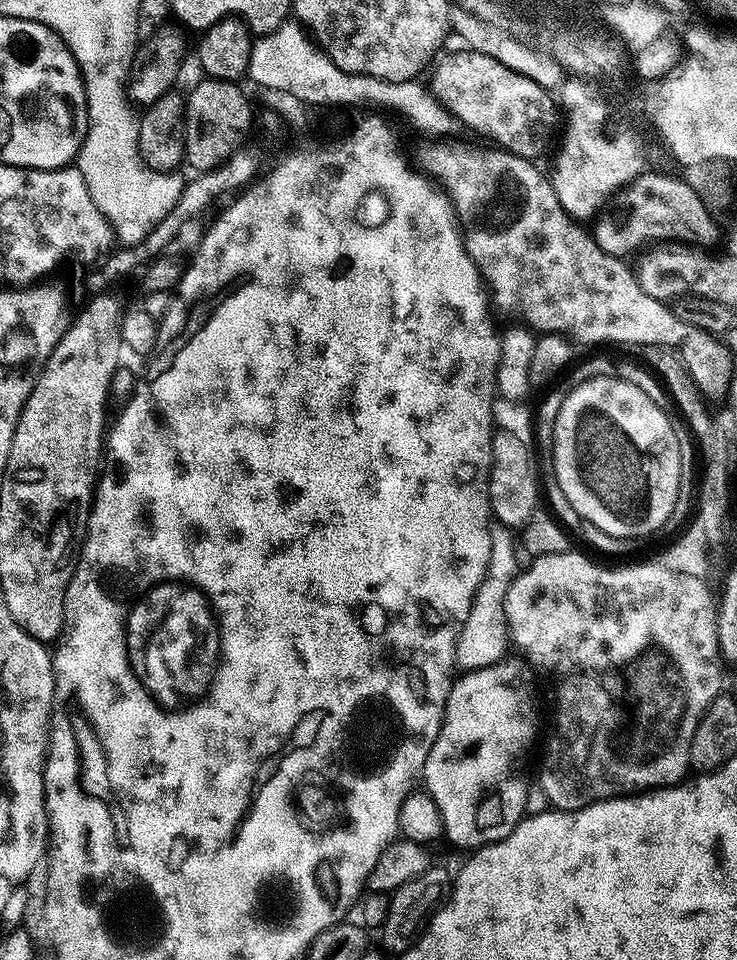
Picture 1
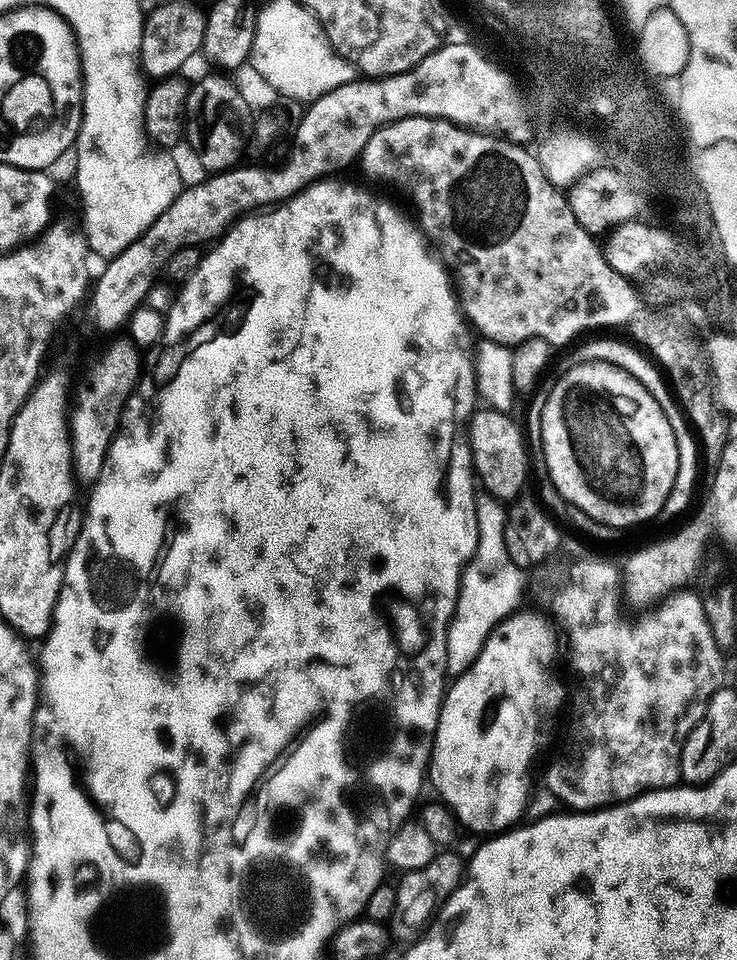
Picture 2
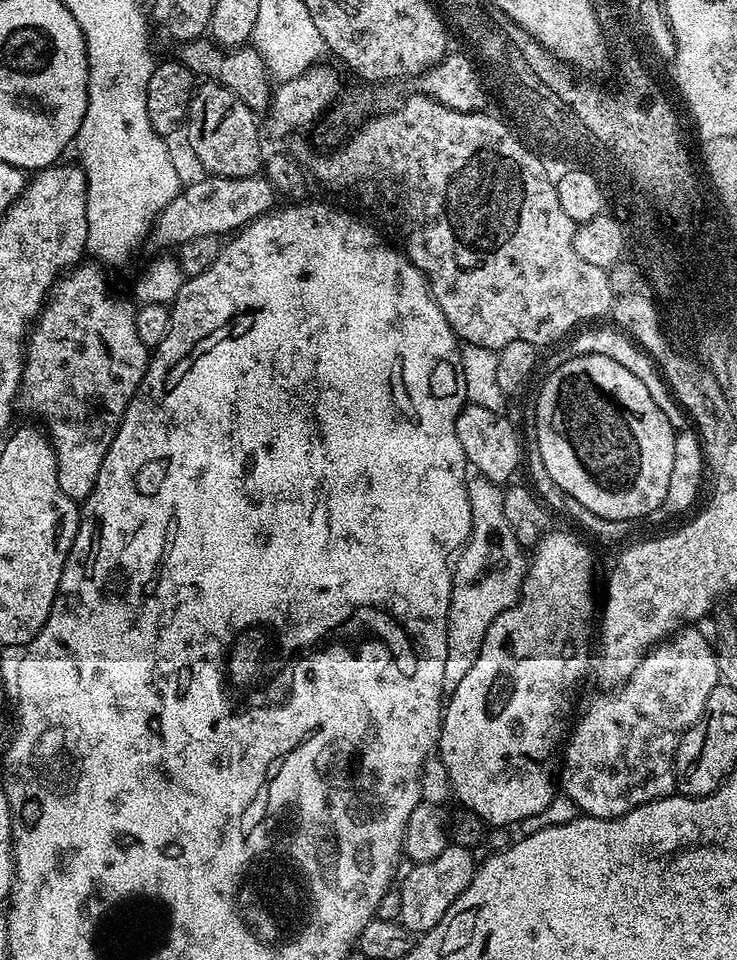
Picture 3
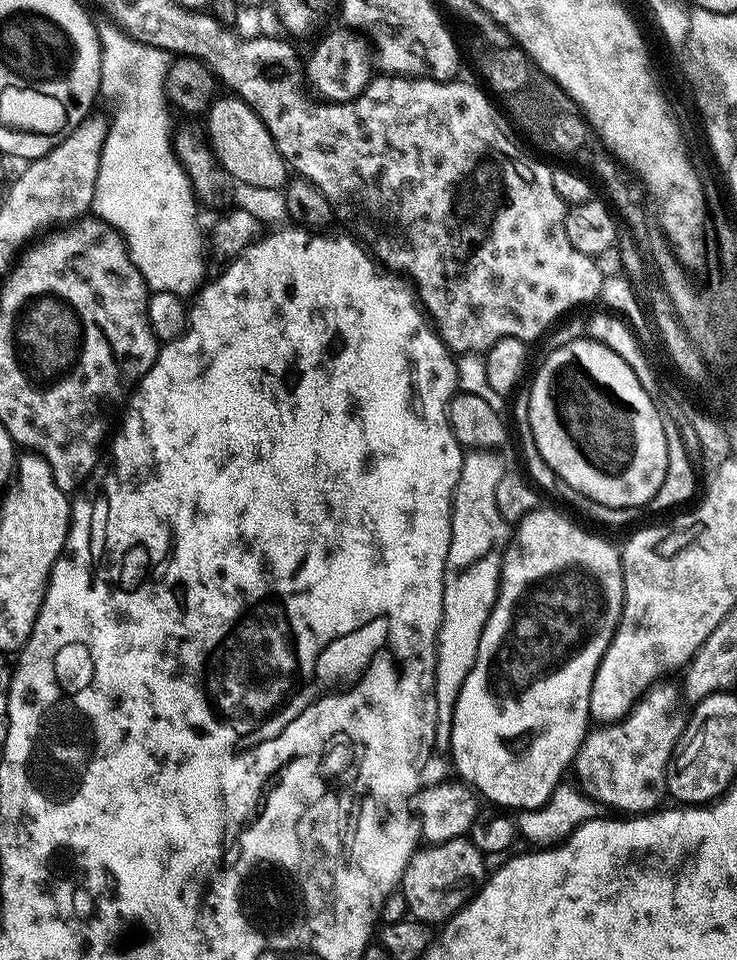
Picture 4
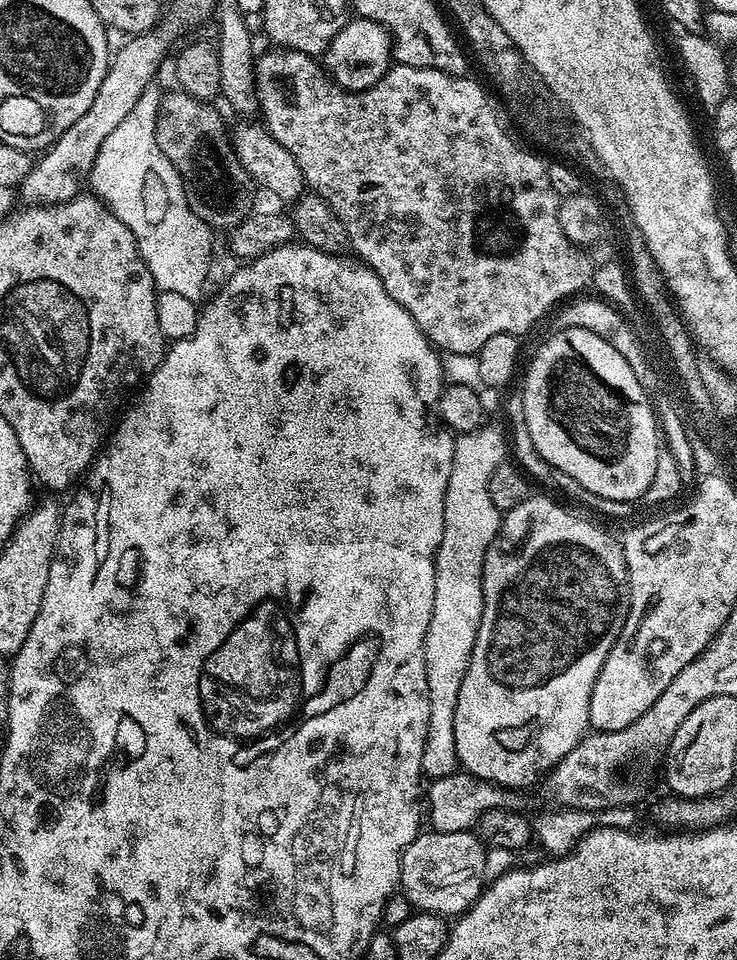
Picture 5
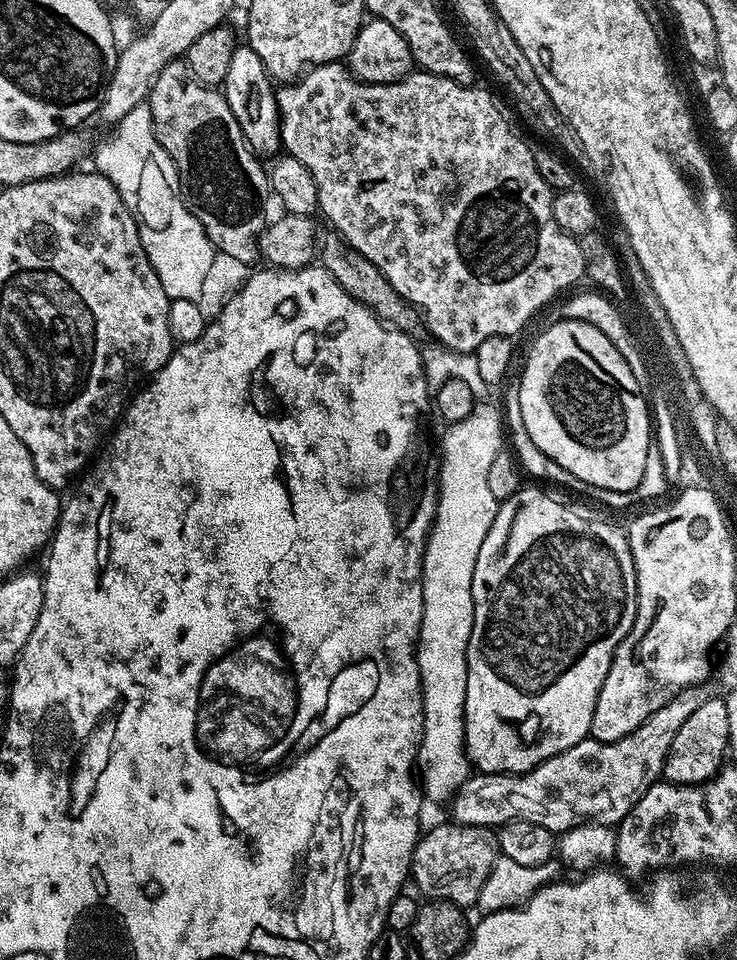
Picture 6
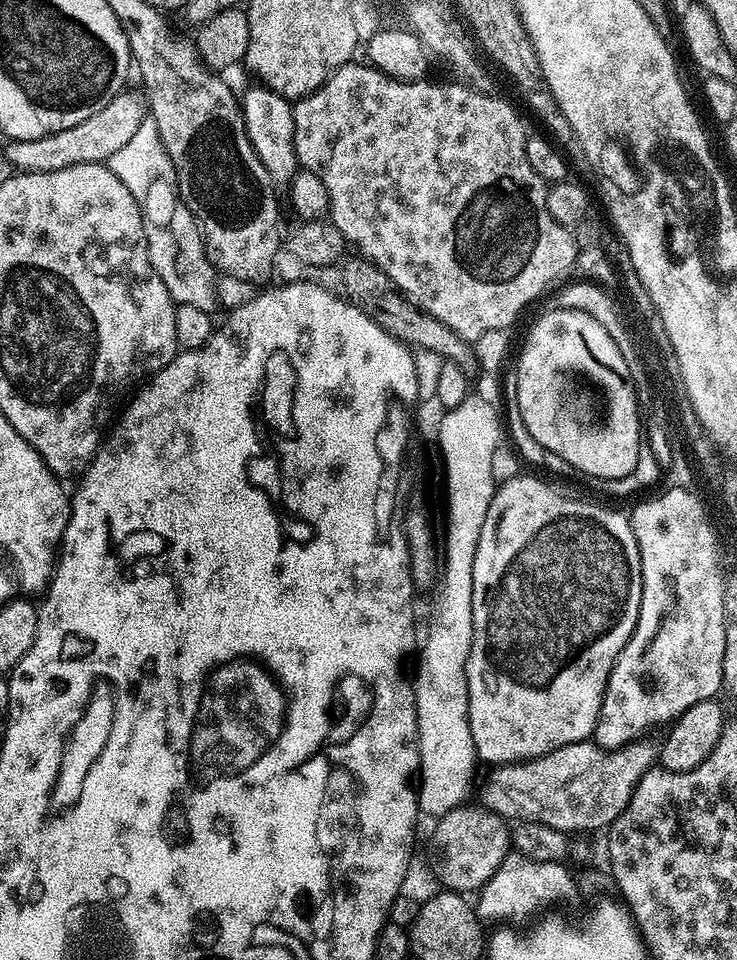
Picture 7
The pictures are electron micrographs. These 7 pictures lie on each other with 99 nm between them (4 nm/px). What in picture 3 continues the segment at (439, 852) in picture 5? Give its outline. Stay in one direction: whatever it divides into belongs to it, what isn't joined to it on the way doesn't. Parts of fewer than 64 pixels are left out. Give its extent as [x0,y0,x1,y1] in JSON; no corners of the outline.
[398,844,478,934]

